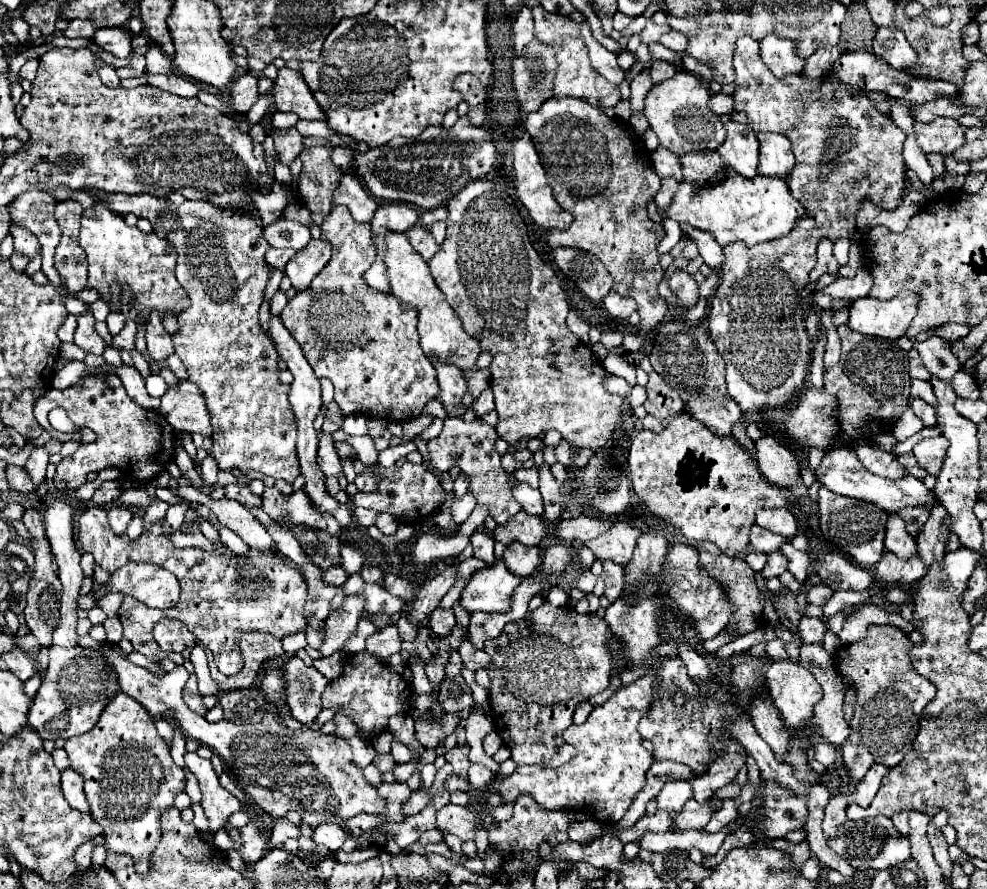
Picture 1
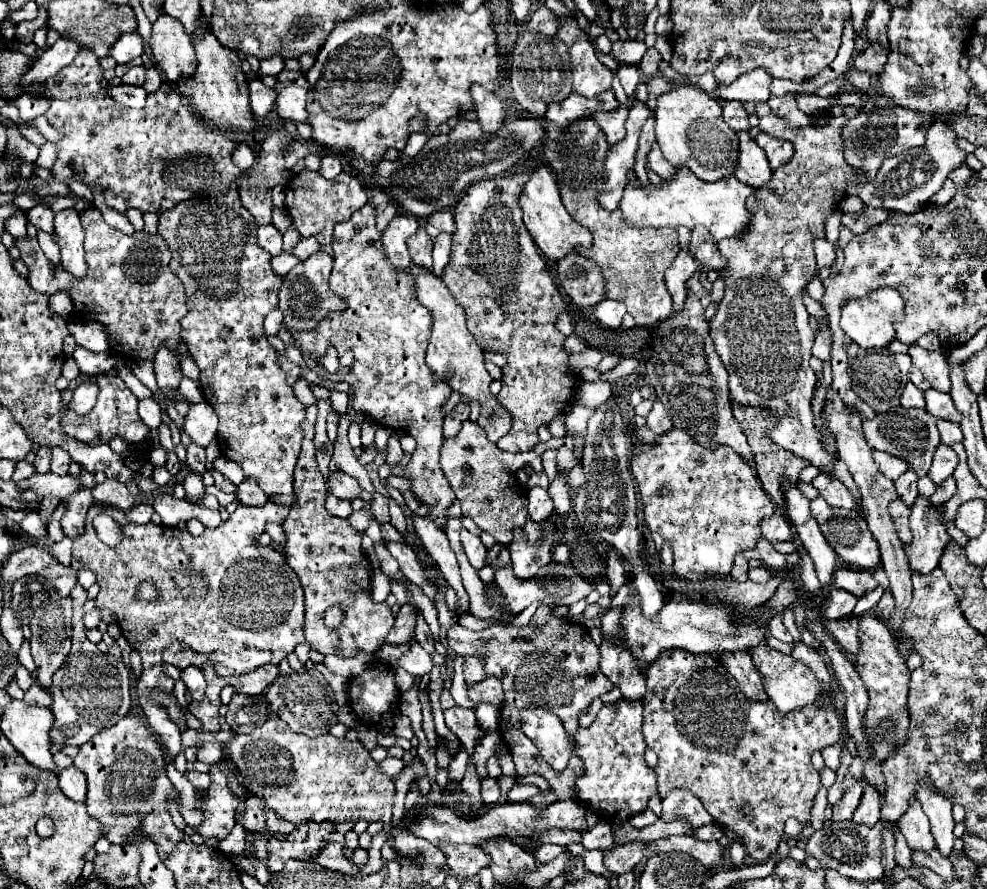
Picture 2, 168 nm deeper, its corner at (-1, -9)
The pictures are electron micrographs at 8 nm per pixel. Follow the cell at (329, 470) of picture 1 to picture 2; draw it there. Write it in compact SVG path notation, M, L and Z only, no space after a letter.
M330 471L326 485L328 485L328 491L338 499L356 499L358 493L362 491L358 481L342 471Z

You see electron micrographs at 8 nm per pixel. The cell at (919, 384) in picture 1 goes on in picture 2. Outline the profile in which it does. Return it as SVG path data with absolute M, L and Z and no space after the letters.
M938 419L938 431L940 431L940 437L946 445L952 445L956 441L962 441L962 431L960 431L960 425L958 423L952 423L952 421L946 421L946 419Z

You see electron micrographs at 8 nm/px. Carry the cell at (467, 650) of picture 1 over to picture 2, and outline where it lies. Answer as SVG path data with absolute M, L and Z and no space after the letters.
M486 677L484 681L470 685L468 695L476 705L482 701L488 701L488 703L494 703L496 707L502 707L502 701L504 701L502 683L496 677Z

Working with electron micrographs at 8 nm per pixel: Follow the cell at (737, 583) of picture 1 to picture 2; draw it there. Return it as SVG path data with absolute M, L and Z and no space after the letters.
M742 553L736 555L736 561L734 561L732 571L730 571L730 577L736 579L736 581L746 581L748 579L748 561L744 559Z

